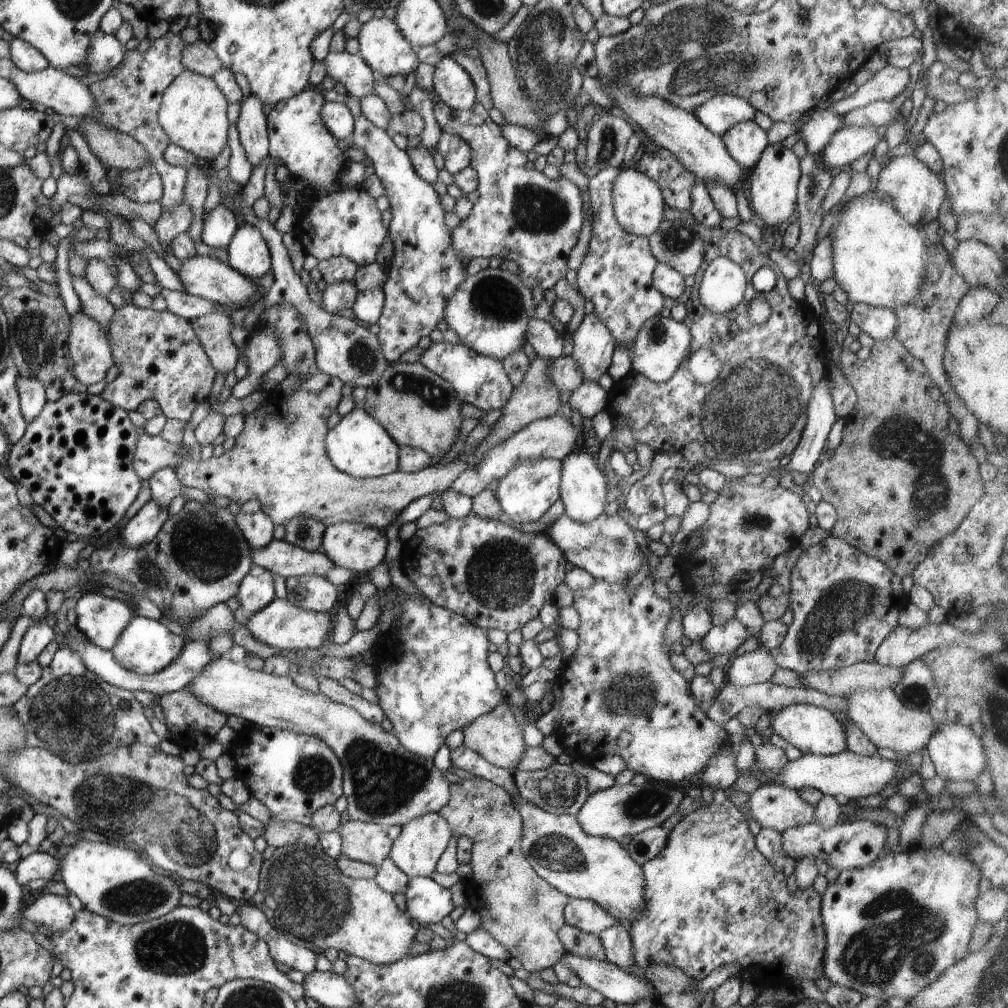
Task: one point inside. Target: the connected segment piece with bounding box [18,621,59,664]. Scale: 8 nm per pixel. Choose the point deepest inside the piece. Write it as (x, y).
(38, 636)

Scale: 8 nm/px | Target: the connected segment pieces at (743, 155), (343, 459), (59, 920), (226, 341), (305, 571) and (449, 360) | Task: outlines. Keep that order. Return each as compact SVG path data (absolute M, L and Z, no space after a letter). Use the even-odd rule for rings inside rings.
M753 120L732 125L721 136L730 156L746 170L752 170L769 145L767 132Z
M357 405L350 413L328 431L325 438L327 455L332 464L343 473L353 477L381 477L399 470L400 446L361 406Z
M44 893L21 911L23 918L35 924L43 924L51 930L64 930L74 922L74 910L66 895Z
M214 311L191 321L216 372L226 376L236 368L240 357L239 348L230 337L230 321L230 315L222 311Z
M284 539L273 540L263 549L252 549L254 565L267 568L272 574L284 578L302 575L325 575L333 566L322 551L307 551L288 544Z
M444 341L432 343L422 353L420 363L435 375L441 376L446 382L449 382L463 403L472 404L485 413L500 410L514 389L500 359L468 349L462 343L455 345Z

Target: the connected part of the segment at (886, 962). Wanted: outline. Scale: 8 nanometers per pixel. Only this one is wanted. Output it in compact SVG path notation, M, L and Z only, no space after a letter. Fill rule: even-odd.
M910 846L901 853L882 854L872 864L864 868L846 869L840 871L835 882L828 883L826 891L821 894L821 919L825 928L825 949L823 958L823 975L832 982L858 991L863 997L876 997L877 999L911 999L917 992L932 984L947 968L962 960L972 951L970 947L973 928L980 921L975 909L978 895L978 882L980 882L980 869L964 854L946 852L942 847L924 850L920 846Z

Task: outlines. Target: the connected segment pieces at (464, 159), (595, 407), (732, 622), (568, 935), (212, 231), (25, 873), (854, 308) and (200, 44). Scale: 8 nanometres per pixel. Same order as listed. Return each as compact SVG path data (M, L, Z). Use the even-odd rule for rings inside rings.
M441 133L436 152L444 158L444 169L452 175L471 164L471 148L465 140L452 133Z
M582 381L573 391L569 399L572 409L578 410L584 422L588 422L605 410L608 393L598 381Z
M732 617L724 624L713 626L701 640L702 646L713 658L719 654L732 654L752 636L738 619Z
M564 923L557 932L566 952L587 959L605 960L605 950L599 935L582 932Z
M222 203L202 218L201 240L210 248L227 248L238 228L236 216Z
M36 851L26 858L20 859L12 870L23 885L29 880L35 878L44 878L44 880L52 881L54 874L60 870L61 858L57 858L49 853Z
M864 303L851 304L848 308L851 320L875 341L895 337L897 316L893 310Z
M202 40L190 43L184 49L182 60L186 69L207 77L213 77L223 67L212 45Z

